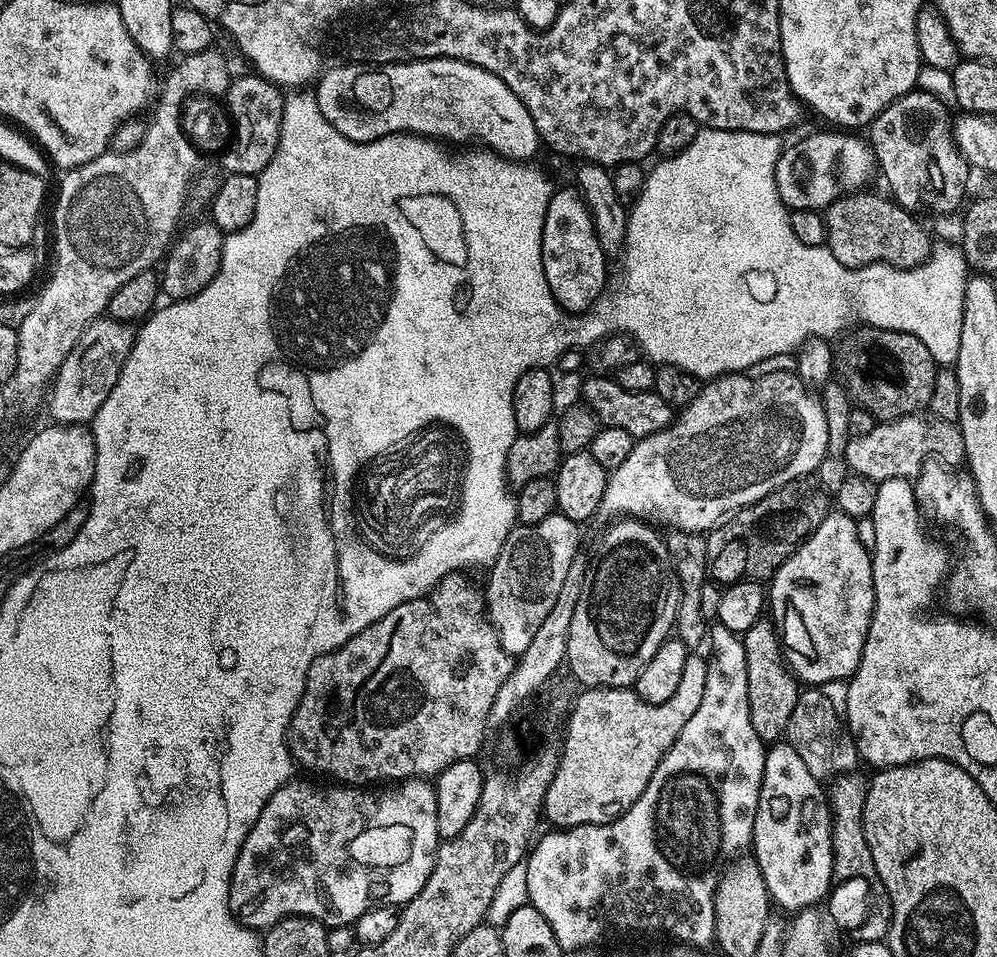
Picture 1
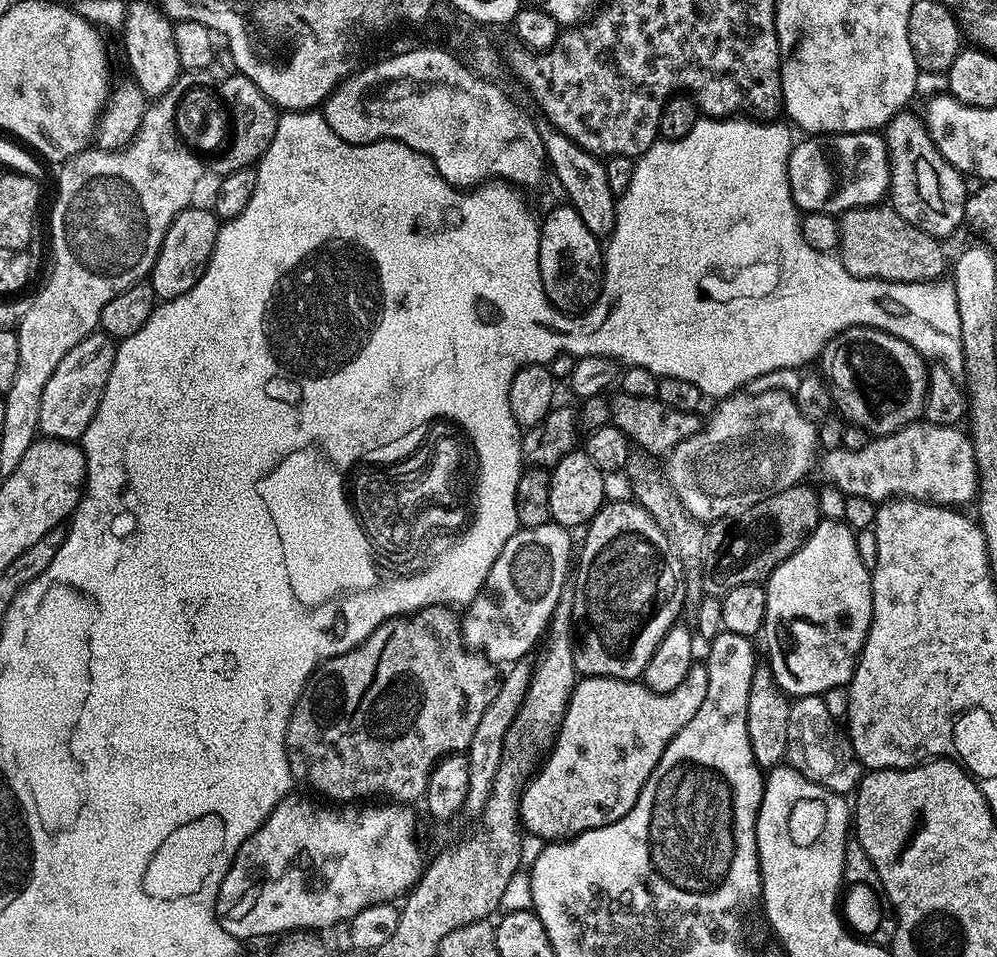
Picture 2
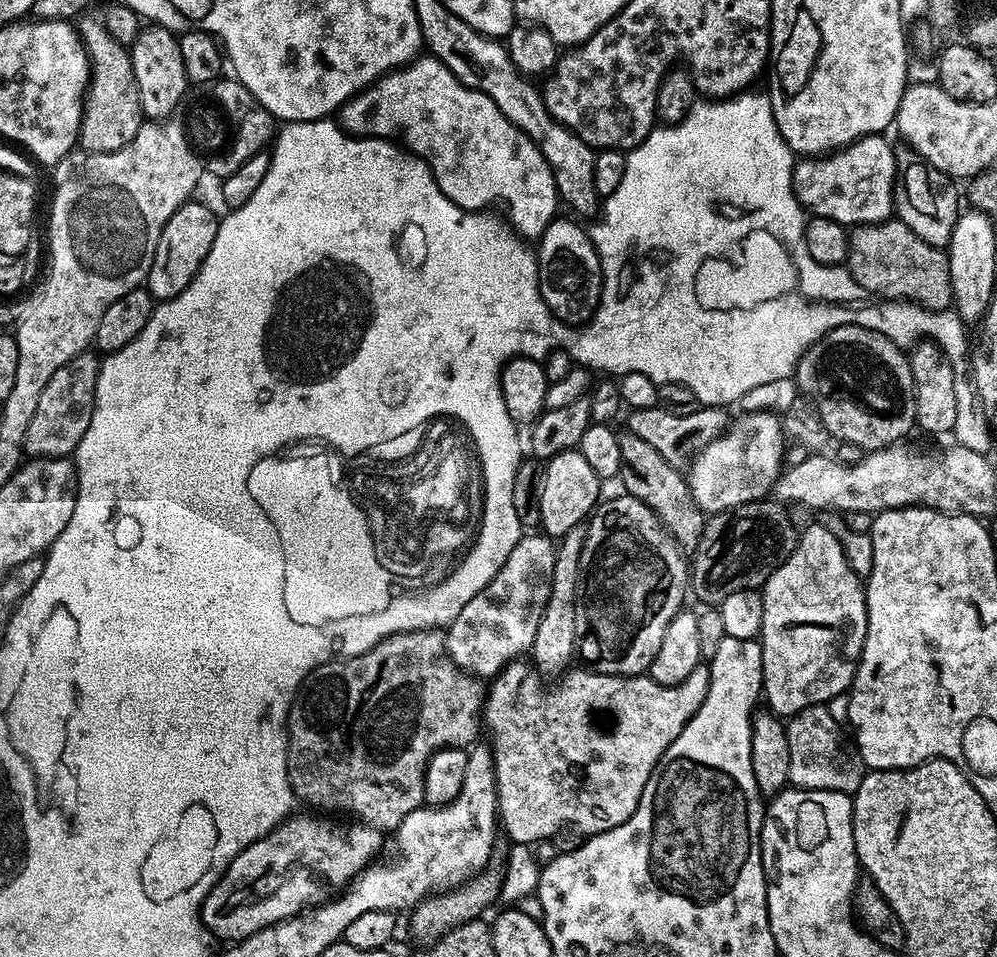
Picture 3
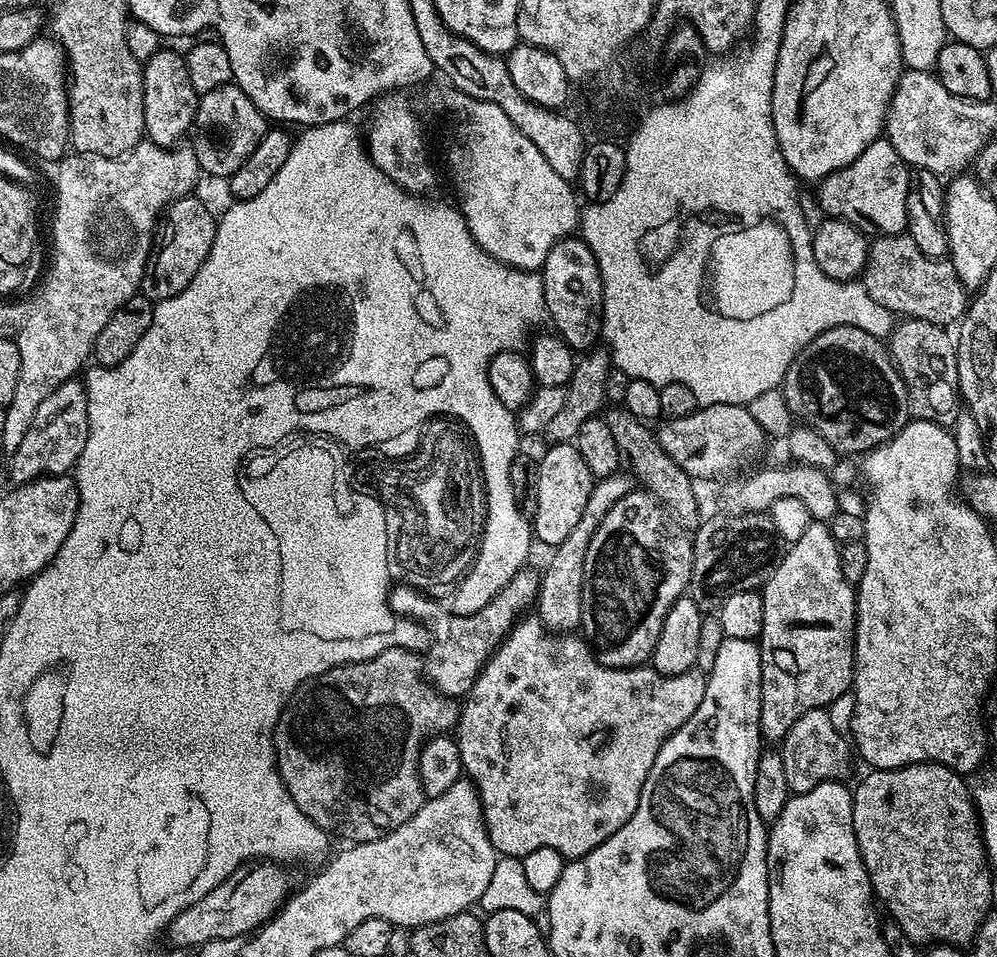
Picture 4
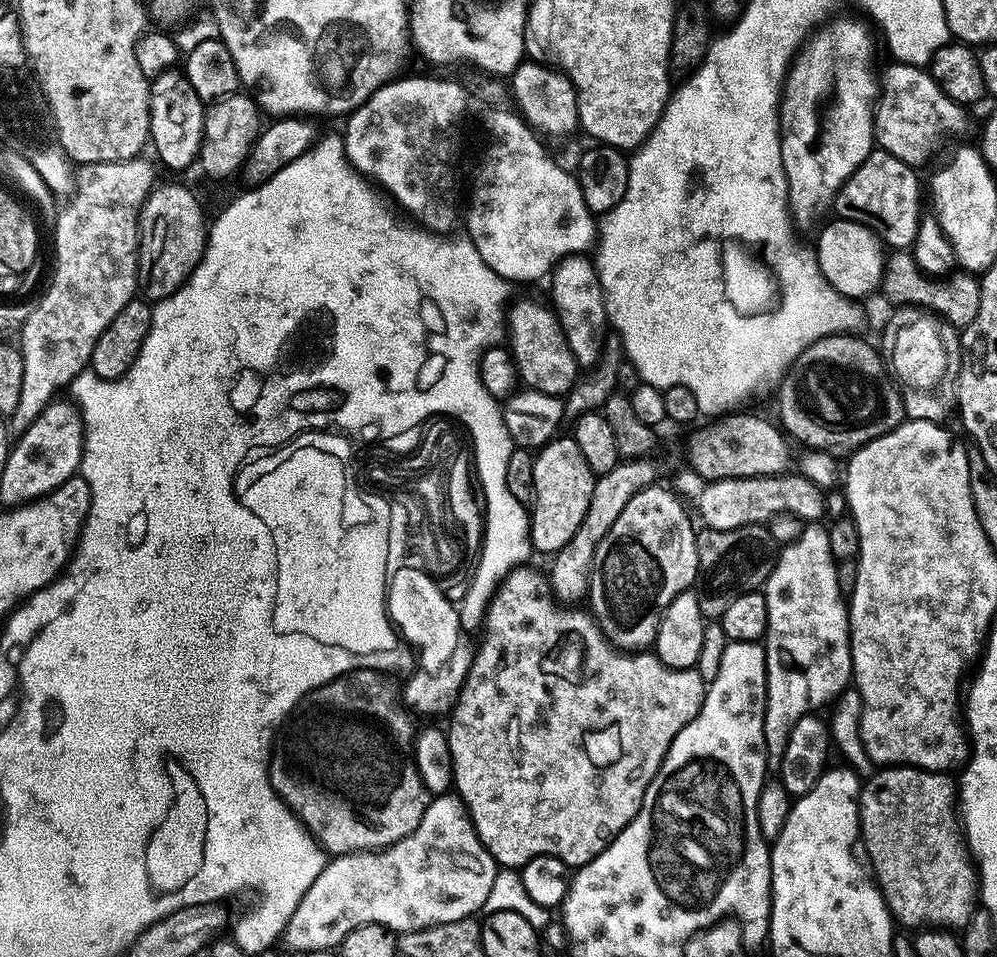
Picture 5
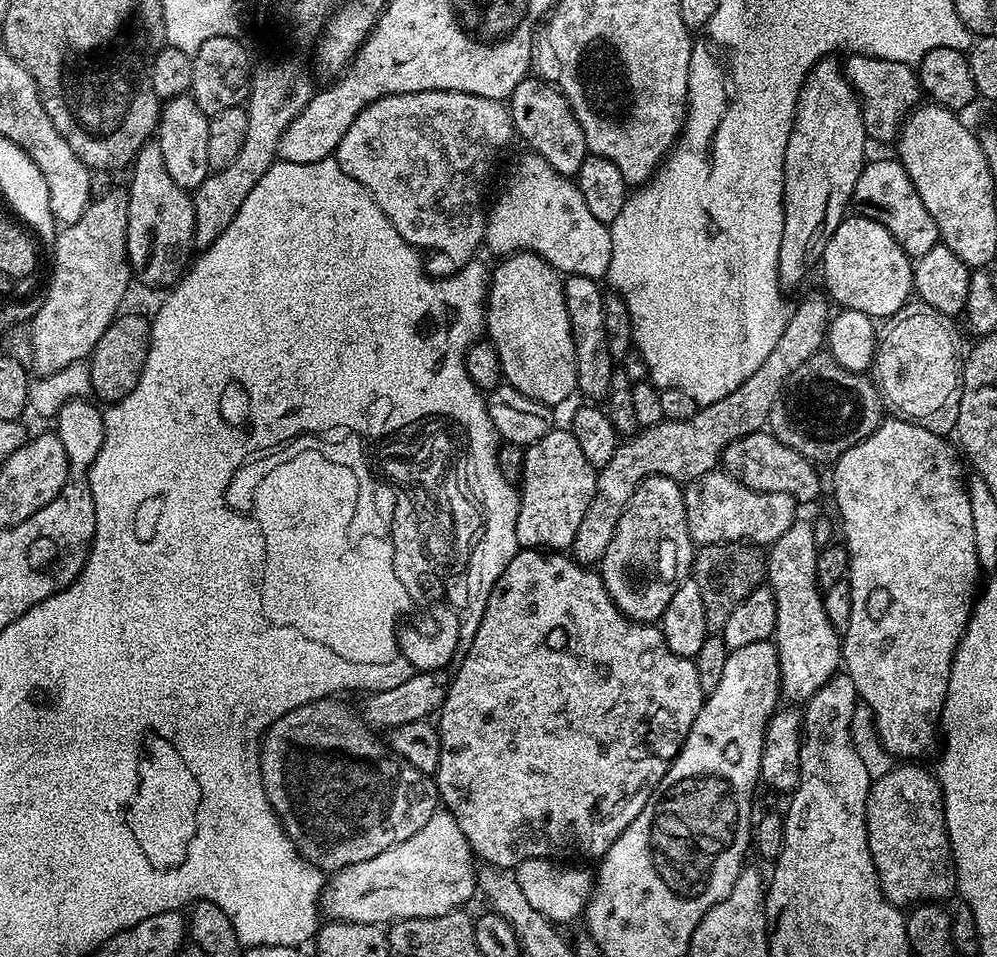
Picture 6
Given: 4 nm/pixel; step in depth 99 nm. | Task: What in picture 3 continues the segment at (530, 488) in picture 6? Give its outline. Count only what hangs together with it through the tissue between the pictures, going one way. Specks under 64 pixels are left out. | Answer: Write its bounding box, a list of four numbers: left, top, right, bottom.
[540,450,602,538]

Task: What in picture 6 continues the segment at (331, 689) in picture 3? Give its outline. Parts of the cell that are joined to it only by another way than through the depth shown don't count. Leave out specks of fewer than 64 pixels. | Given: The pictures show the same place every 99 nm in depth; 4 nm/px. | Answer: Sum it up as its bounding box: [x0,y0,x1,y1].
[260,698,438,874]

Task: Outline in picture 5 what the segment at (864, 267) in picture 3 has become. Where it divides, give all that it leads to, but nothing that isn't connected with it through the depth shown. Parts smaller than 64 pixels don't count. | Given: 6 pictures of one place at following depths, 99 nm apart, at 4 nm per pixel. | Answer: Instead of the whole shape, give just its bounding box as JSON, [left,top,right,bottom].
[883,250,980,330]

